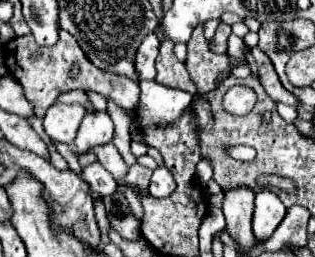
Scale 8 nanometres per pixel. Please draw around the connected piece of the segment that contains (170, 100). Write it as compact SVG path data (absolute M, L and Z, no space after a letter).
M141 80L137 104L140 127L166 126L175 123L181 110L191 104L191 94L167 88L155 80Z

